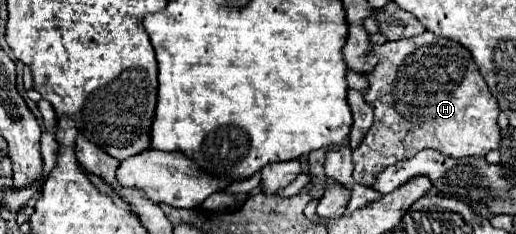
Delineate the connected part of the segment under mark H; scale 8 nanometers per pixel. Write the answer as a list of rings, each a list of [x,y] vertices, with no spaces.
[[[424,32],[414,38],[386,40],[384,44],[374,44],[370,54],[378,58],[376,66],[364,74],[366,90],[364,102],[374,110],[374,124],[362,138],[360,146],[354,150],[354,180],[364,186],[374,186],[378,172],[382,168],[396,164],[404,158],[412,158],[424,148],[434,148],[444,156],[466,158],[466,156],[486,156],[500,144],[498,128],[498,104],[492,98],[484,78],[480,76],[472,56],[458,42],[444,40],[432,32]]]

